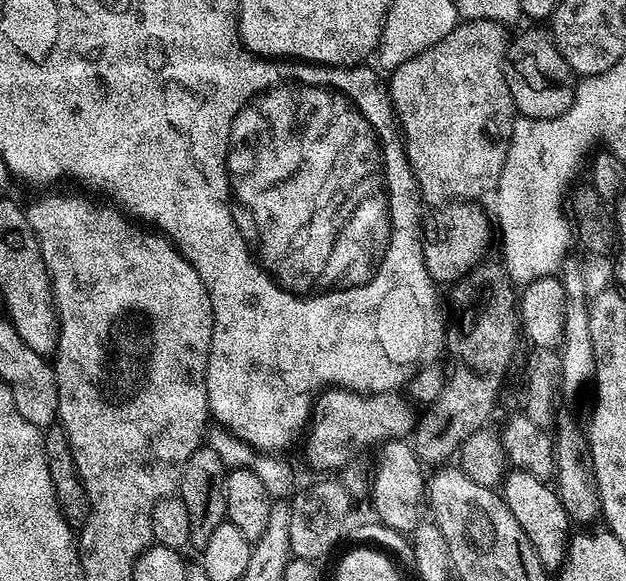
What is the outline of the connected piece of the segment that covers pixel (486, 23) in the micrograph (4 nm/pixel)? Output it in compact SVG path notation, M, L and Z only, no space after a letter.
M465 19L457 23L455 30L430 46L425 52L419 52L410 62L402 62L402 66L391 69L392 85L387 85L386 91L392 102L392 110L396 117L399 131L402 133L404 152L408 156L408 164L412 167L412 173L416 179L416 185L420 188L420 199L425 205L433 209L443 208L457 202L476 202L479 196L484 196L493 191L502 174L502 166L506 162L506 154L512 137L512 127L518 115L514 102L510 98L510 86L506 86L506 74L504 73L504 53L508 50L510 36L507 36L505 25L490 20Z

